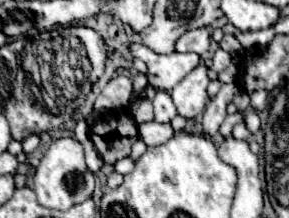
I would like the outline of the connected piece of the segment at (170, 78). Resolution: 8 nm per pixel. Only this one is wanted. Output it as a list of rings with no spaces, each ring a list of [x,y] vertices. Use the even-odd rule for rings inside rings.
[[[129,44],[129,54],[133,58],[141,58],[147,64],[149,84],[165,92],[169,92],[181,78],[185,78],[199,64],[197,54],[157,54],[143,44]]]

